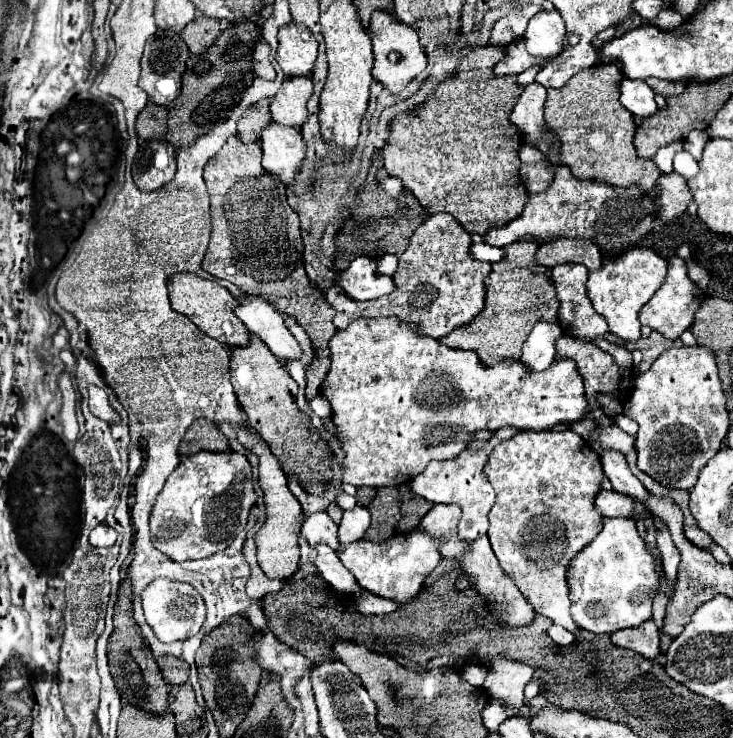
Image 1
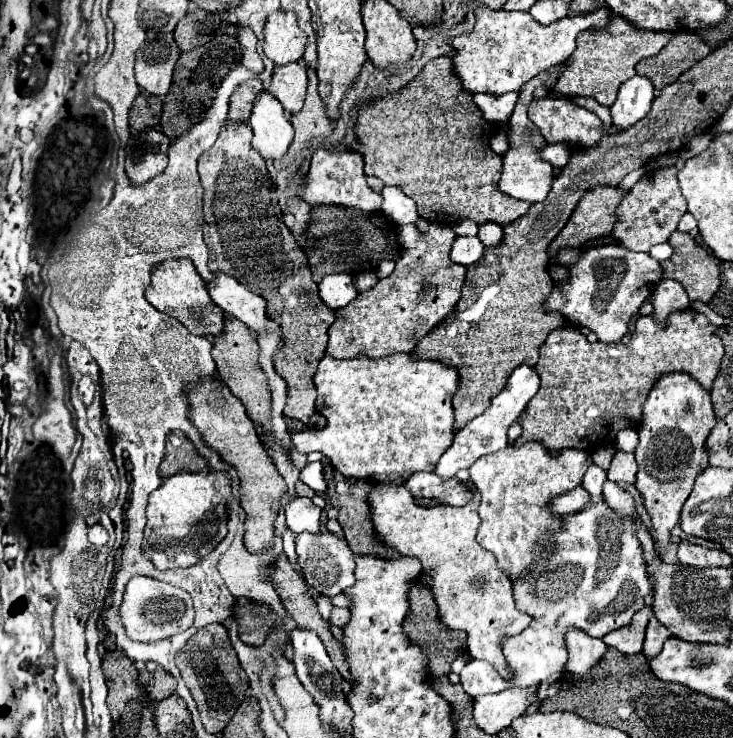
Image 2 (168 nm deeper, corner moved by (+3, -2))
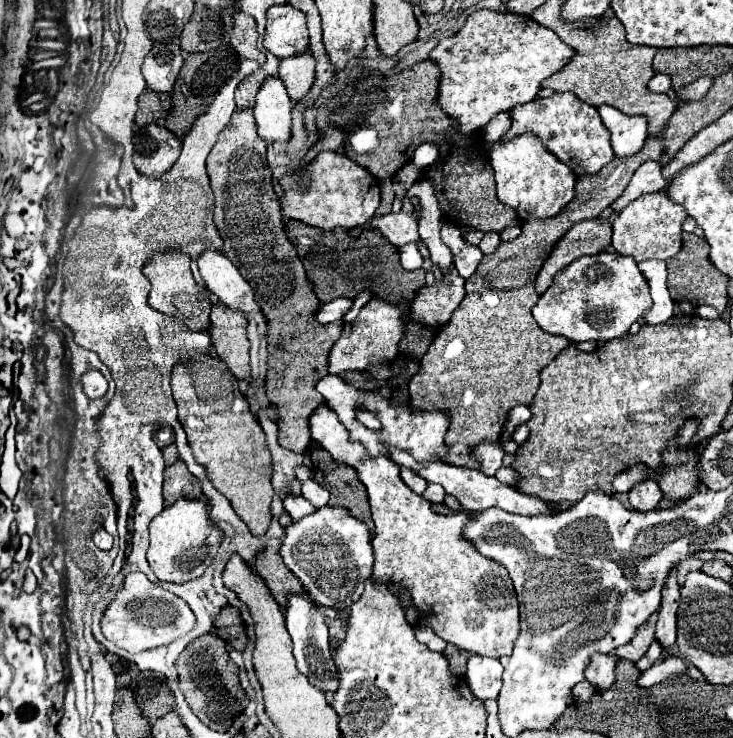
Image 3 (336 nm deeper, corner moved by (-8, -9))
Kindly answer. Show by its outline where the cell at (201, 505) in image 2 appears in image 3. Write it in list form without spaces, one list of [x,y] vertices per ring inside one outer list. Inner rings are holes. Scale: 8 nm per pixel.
[[[179,498],[175,504],[167,506],[161,514],[153,518],[149,526],[151,546],[147,550],[147,560],[159,580],[183,584],[187,580],[199,578],[211,566],[223,542],[223,530],[211,522],[209,512],[211,506],[203,498]]]

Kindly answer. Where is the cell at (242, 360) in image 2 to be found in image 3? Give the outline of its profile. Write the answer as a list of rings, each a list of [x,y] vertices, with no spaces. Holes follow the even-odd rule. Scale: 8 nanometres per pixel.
[[[215,304],[211,310],[211,342],[217,356],[227,364],[235,378],[251,382],[249,366],[249,338],[247,318],[235,310],[227,310],[223,304]]]

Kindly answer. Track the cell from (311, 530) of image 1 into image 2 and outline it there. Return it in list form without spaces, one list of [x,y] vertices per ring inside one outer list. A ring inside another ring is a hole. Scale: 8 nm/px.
[[[296,497],[286,503],[286,525],[294,533],[310,531],[318,533],[320,531],[320,513],[322,509],[312,503],[312,499],[306,497]]]

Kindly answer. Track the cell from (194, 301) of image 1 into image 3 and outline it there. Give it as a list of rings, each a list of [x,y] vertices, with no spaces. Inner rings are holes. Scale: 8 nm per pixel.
[[[167,252],[167,254],[155,254],[147,264],[145,264],[145,276],[151,282],[151,292],[149,292],[149,306],[155,308],[157,312],[163,312],[167,316],[179,318],[183,324],[187,324],[195,332],[203,332],[211,328],[211,294],[207,288],[199,286],[191,274],[191,258],[183,252]]]

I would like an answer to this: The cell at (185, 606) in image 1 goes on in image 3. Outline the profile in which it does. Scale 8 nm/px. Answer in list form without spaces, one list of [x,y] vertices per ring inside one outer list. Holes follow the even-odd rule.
[[[141,572],[127,574],[123,588],[103,616],[103,634],[119,648],[125,648],[133,654],[171,644],[173,640],[185,636],[193,626],[195,614],[189,604],[173,592],[163,590],[159,584],[147,580],[147,576]]]

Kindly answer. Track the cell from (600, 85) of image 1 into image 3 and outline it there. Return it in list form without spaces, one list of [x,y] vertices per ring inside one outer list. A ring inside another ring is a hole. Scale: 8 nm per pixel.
[[[583,220],[579,224],[575,224],[557,244],[555,250],[551,252],[551,258],[547,258],[547,262],[543,264],[543,270],[539,272],[539,278],[535,282],[535,290],[539,294],[543,294],[553,278],[567,268],[573,260],[581,258],[581,256],[591,256],[591,254],[599,254],[603,252],[603,248],[607,248],[611,244],[611,220]]]

